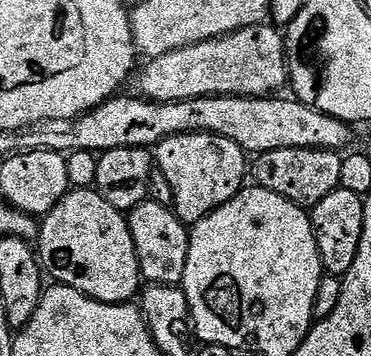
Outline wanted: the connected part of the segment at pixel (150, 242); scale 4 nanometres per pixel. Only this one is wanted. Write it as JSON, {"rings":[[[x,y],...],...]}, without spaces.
{"rings":[[[151,200],[135,206],[127,219],[134,236],[134,248],[138,252],[141,279],[154,286],[180,286],[186,272],[186,256],[190,252],[190,230],[186,223],[171,206],[163,206]]]}

